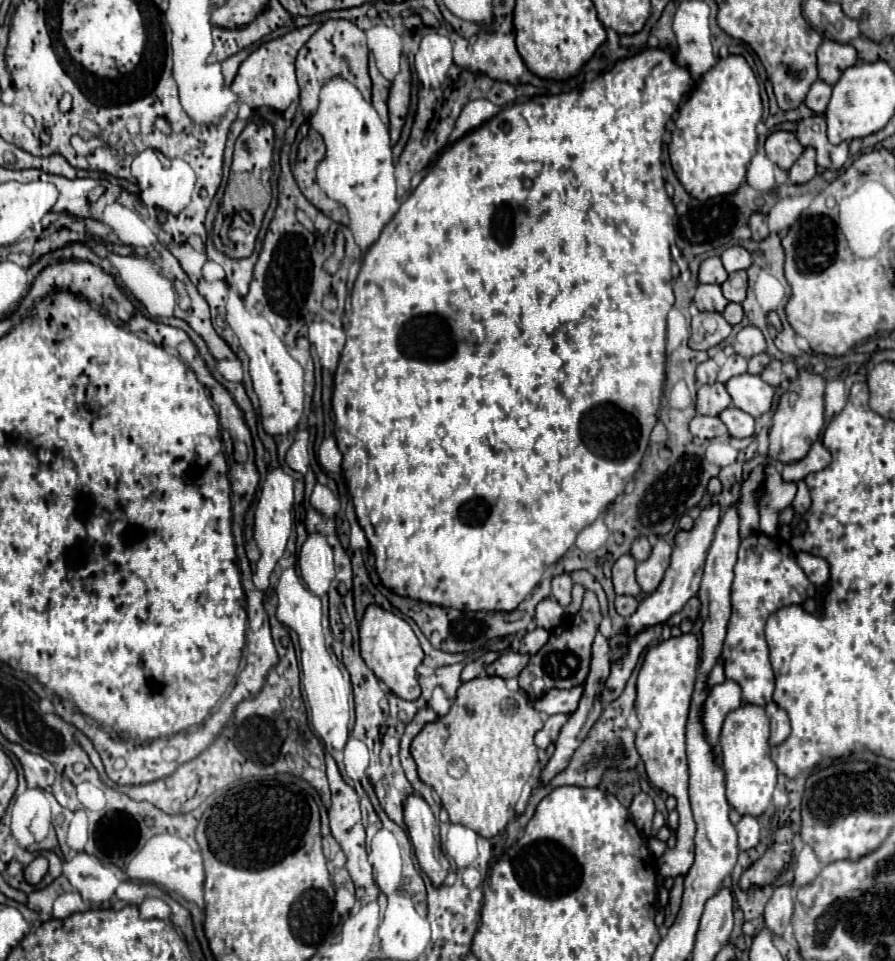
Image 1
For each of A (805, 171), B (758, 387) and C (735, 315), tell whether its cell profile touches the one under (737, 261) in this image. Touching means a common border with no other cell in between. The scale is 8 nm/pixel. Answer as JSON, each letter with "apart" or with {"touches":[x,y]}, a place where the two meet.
{"A":"apart","B":"apart","C":"apart"}

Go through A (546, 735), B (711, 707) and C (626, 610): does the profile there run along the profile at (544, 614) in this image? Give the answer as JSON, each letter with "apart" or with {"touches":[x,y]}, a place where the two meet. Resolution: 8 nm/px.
{"A":"apart","B":"apart","C":"apart"}

